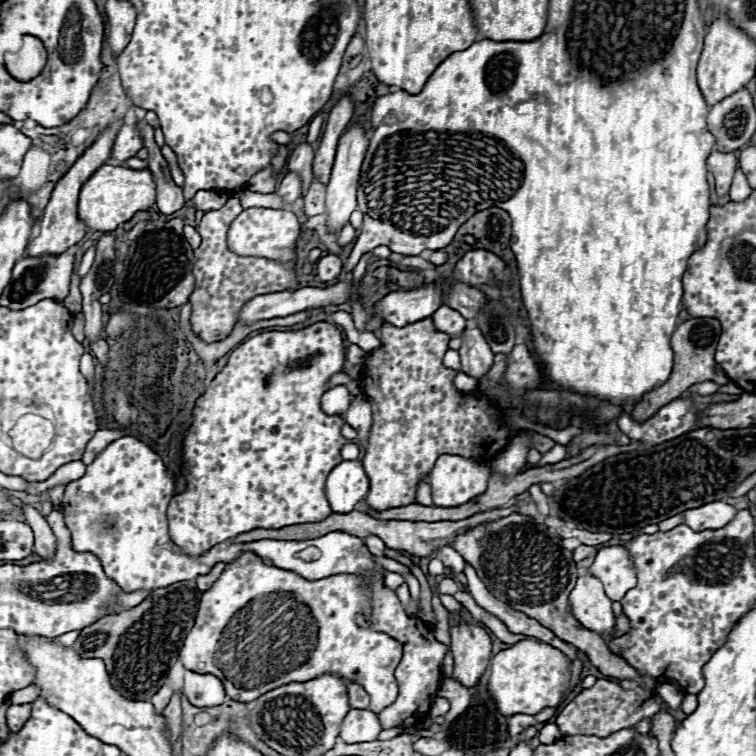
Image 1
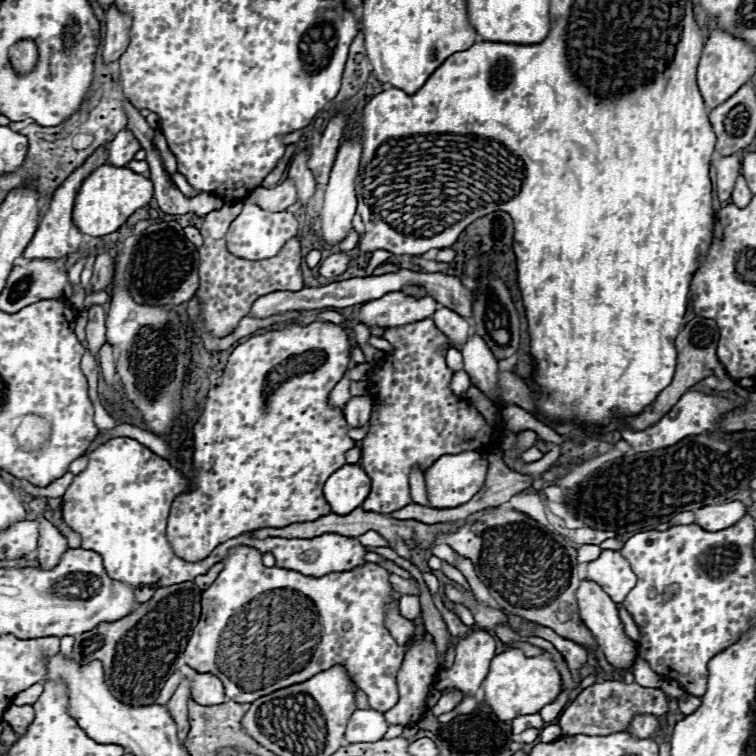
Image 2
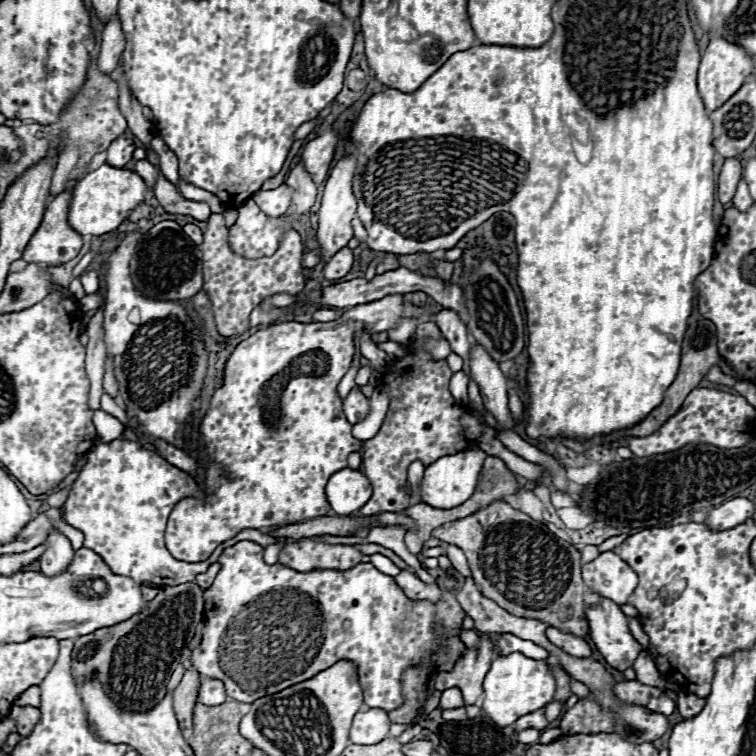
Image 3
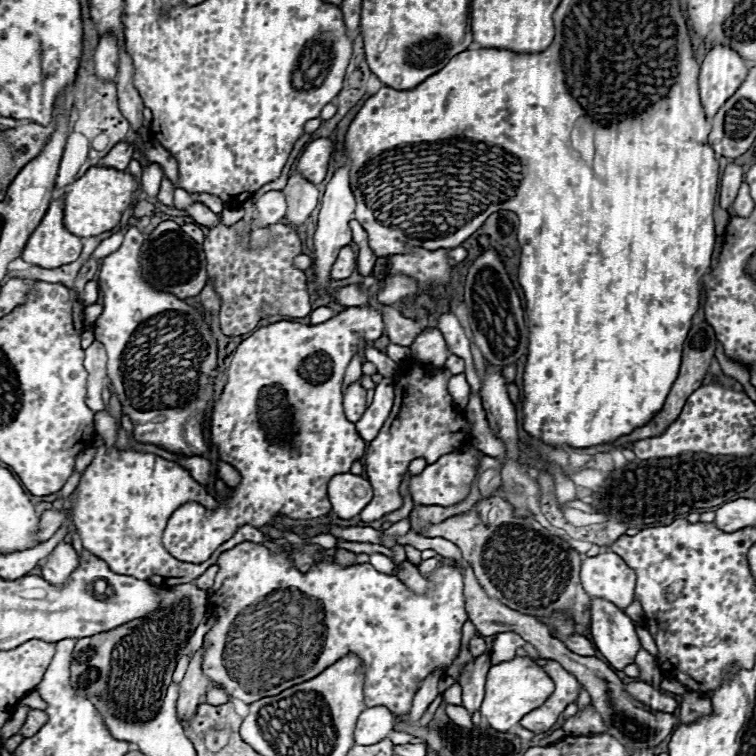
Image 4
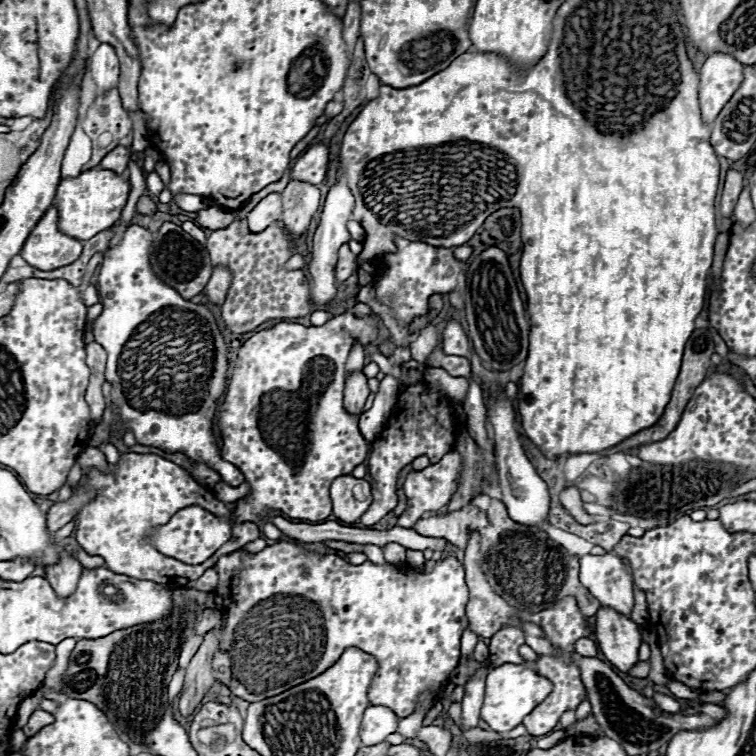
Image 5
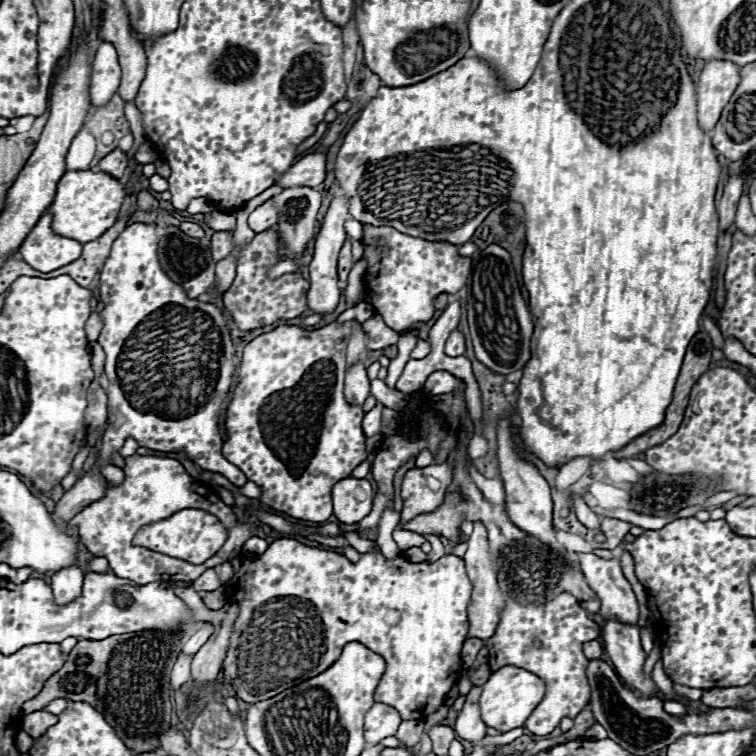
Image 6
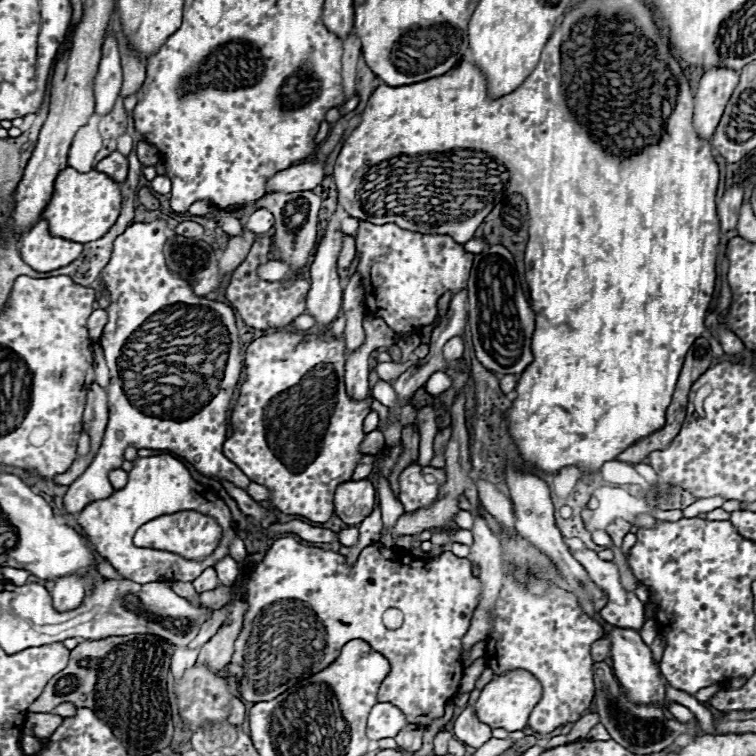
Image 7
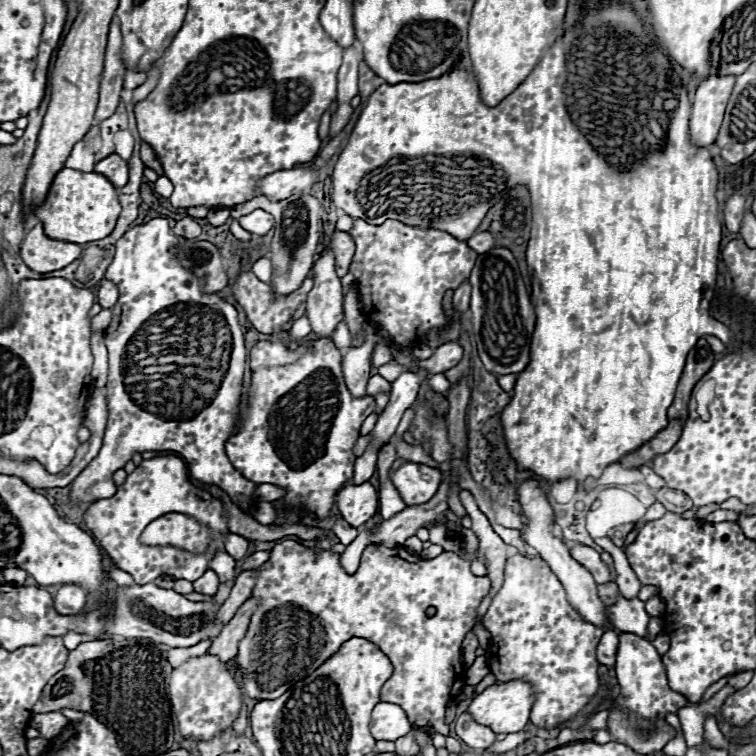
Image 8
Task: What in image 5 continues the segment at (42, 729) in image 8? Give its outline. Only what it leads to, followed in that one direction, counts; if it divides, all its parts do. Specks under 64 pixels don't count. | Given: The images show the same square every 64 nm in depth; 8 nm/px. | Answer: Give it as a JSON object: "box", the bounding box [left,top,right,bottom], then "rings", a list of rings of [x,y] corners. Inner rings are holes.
{"box":[22,710,54,738],"rings":[[[34,710],[34,712],[32,712],[32,716],[30,716],[30,720],[28,720],[28,724],[26,724],[22,730],[24,730],[24,734],[30,738],[30,736],[38,734],[44,726],[48,726],[48,724],[52,724],[52,722],[54,722],[54,718],[52,718],[52,714],[50,714],[50,712]]]}

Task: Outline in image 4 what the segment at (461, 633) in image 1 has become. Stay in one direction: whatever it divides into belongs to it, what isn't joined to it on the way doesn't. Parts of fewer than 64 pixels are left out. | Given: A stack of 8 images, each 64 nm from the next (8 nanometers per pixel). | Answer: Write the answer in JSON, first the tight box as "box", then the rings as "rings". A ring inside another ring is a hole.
{"box":[438,650,492,714],"rings":[[[486,650],[484,654],[480,654],[472,662],[468,662],[458,678],[442,676],[438,690],[444,692],[452,684],[460,684],[462,686],[462,700],[464,700],[462,706],[472,714],[482,704],[482,698],[484,698],[484,678],[486,678],[490,666],[492,666],[490,664],[490,652]]]}

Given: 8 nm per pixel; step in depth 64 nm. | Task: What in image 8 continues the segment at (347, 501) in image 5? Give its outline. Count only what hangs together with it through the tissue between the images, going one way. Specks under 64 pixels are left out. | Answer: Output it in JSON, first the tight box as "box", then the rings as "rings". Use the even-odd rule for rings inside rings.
{"box":[336,482,378,528],"rings":[[[370,482],[348,484],[338,492],[336,504],[338,504],[340,516],[350,526],[358,528],[376,514],[378,494],[376,494],[376,490],[374,490],[374,486]]]}

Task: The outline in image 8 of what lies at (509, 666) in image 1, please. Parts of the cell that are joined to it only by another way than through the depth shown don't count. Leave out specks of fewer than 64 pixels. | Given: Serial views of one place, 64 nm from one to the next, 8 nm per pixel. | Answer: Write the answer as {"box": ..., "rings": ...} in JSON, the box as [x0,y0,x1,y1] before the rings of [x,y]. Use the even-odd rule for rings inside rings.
{"box":[468,680,534,734],"rings":[[[524,680],[498,682],[478,694],[468,712],[478,724],[484,724],[498,734],[512,734],[524,730],[528,724],[534,700],[532,684]]]}

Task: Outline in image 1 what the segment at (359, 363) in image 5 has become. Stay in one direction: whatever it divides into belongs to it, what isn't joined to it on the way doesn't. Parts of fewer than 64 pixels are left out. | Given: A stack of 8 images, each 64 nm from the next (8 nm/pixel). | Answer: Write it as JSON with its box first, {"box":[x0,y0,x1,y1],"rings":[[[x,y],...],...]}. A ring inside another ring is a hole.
{"box":[320,386,350,416],"rings":[[[336,386],[332,390],[328,390],[322,400],[320,400],[320,406],[326,414],[338,414],[342,416],[344,410],[348,410],[350,406],[350,394],[346,390],[346,386]]]}

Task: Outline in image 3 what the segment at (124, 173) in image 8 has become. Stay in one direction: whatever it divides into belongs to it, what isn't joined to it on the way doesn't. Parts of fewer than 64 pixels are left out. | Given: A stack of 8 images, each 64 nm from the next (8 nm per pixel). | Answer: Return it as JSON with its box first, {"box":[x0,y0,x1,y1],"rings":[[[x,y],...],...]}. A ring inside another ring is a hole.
{"box":[106,136,138,168],"rings":[[[126,136],[116,138],[116,142],[112,142],[108,148],[106,164],[116,166],[116,168],[124,168],[132,160],[132,154],[136,148],[138,148],[138,144],[134,138],[126,138]]]}

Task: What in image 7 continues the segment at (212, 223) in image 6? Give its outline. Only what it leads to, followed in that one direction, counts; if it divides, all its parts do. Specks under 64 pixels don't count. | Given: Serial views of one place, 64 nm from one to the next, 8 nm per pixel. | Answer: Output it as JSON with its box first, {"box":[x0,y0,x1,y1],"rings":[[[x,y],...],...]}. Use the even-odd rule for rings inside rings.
{"box":[218,212,242,236],"rings":[[[222,212],[220,220],[218,220],[218,226],[220,226],[224,232],[228,232],[230,236],[238,236],[238,234],[242,232],[242,226],[240,226],[238,218],[234,218],[234,216],[228,214],[228,212]]]}

